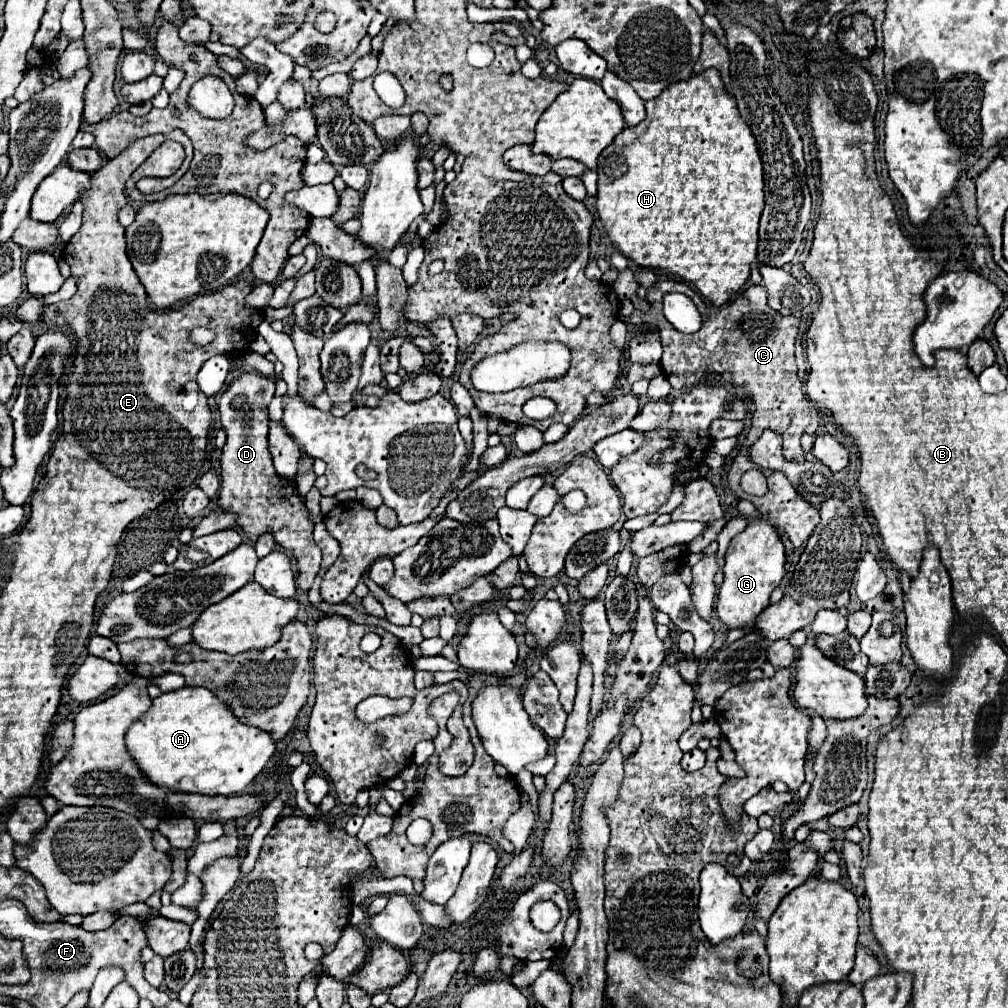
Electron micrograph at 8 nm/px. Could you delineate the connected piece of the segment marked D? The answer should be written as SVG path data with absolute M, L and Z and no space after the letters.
M242 371L222 393L220 397L220 419L226 429L228 441L222 449L222 487L218 505L224 511L238 513L238 525L246 531L250 541L256 541L262 533L270 531L278 545L294 553L298 561L300 583L298 587L308 591L314 577L318 575L322 551L312 539L314 523L310 521L308 509L302 505L298 489L292 481L278 477L272 455L268 451L268 415L266 407L270 405L276 391L276 377L264 377L258 373Z

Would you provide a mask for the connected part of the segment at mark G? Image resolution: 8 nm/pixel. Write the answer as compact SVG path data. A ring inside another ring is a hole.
M762 519L750 521L748 527L730 541L724 557L724 583L716 603L716 613L728 629L754 627L758 615L770 605L770 593L784 577L784 563L786 557L780 535L770 523Z

